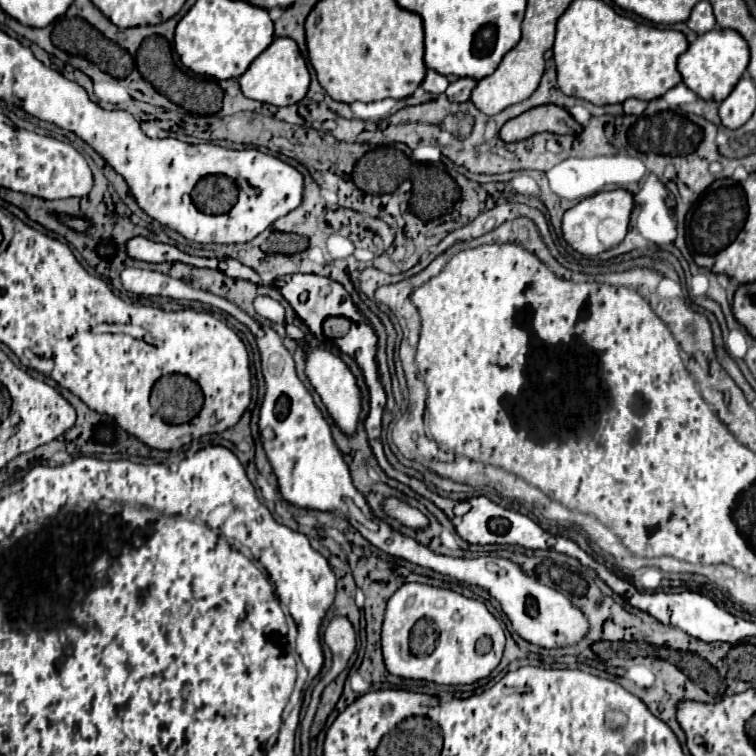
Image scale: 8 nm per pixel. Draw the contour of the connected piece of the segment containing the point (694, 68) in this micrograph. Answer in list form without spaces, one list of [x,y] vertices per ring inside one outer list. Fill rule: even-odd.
[[[712,29],[696,37],[694,43],[678,57],[678,71],[682,75],[682,83],[692,89],[702,99],[722,101],[730,95],[736,81],[742,77],[750,61],[750,53],[746,41],[734,29]]]

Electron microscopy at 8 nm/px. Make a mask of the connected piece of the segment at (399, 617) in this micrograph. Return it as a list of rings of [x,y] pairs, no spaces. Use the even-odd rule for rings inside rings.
[[[404,583],[390,599],[388,599],[388,609],[384,615],[384,627],[382,627],[382,653],[384,653],[384,663],[386,669],[392,675],[404,677],[404,679],[424,679],[424,681],[434,681],[434,683],[444,683],[444,685],[468,685],[478,679],[488,677],[496,665],[502,659],[504,651],[504,629],[496,621],[496,617],[486,609],[486,605],[478,599],[468,599],[452,589],[444,587],[432,587],[424,583]],[[418,621],[434,621],[436,631],[420,633],[412,631]]]

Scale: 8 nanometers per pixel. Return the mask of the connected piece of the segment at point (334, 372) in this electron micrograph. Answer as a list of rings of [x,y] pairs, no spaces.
[[[308,347],[308,361],[306,361],[306,375],[312,383],[312,387],[320,393],[322,403],[328,407],[328,413],[332,415],[332,419],[336,421],[336,425],[346,431],[348,435],[356,431],[356,423],[358,423],[358,415],[360,415],[360,391],[356,387],[356,379],[350,373],[350,369],[330,351],[326,349],[318,349],[318,347]]]

